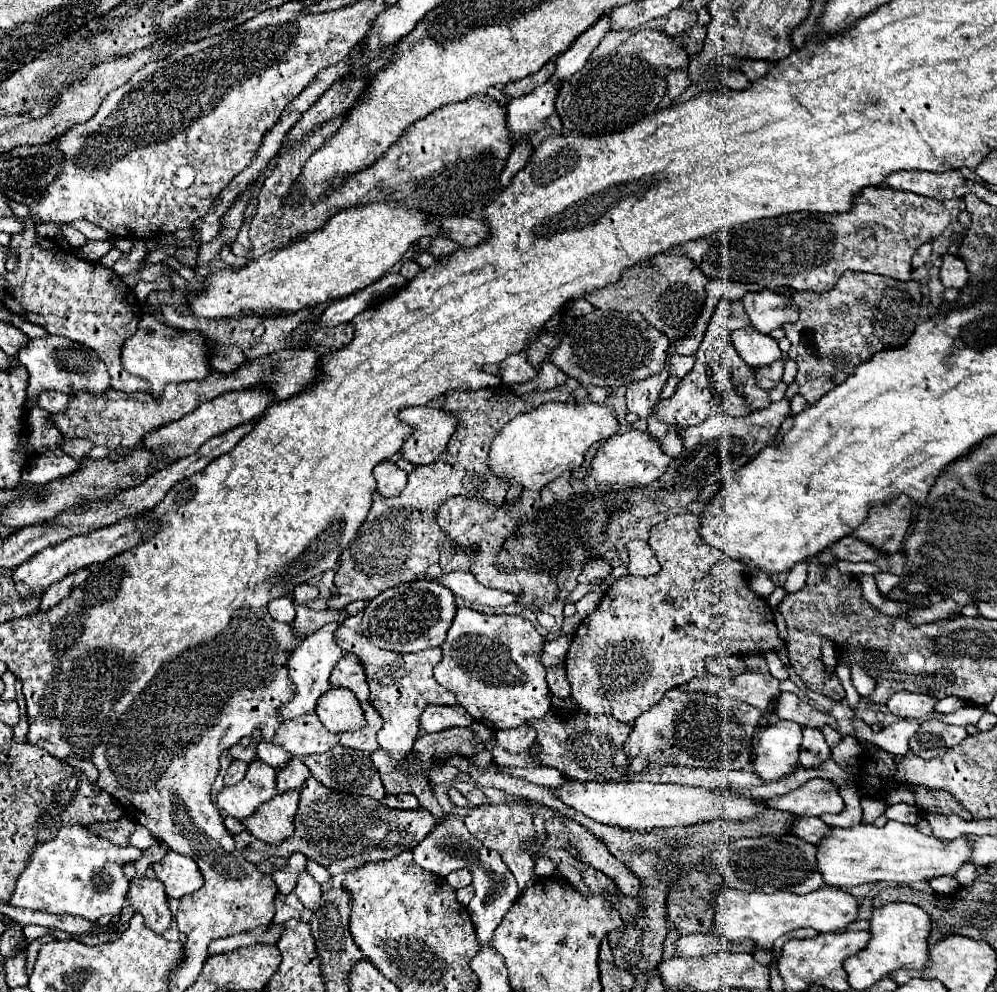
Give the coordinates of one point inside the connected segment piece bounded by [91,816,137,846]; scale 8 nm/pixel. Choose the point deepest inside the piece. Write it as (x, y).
(118, 831)

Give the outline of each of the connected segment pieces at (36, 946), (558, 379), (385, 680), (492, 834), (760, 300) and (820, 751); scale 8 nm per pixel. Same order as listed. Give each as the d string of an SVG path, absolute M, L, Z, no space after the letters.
M47 933L43 937L33 940L28 944L28 946L26 947L26 955L27 955L26 972L28 976L30 976L33 971L33 967L36 961L38 952L41 948L41 945L49 943L55 939L56 938L52 934Z
M543 362L539 368L537 368L537 376L529 382L523 382L523 384L513 384L509 386L513 392L517 394L527 394L527 392L533 392L533 390L551 390L551 388L557 388L561 386L563 382L567 380L567 376L555 368L555 364L551 362Z
M341 626L335 632L335 638L337 638L337 644L341 644L341 648L345 652L357 654L361 658L361 662L365 664L367 684L371 690L369 702L383 718L383 726L377 732L377 742L379 742L381 750L385 750L389 754L391 762L395 762L395 764L405 760L405 754L411 752L411 748L417 740L419 718L421 718L423 710L429 704L447 704L447 706L455 704L455 696L449 690L441 688L433 678L433 668L435 668L435 664L441 662L441 648L431 648L431 650L423 650L417 654L389 652L389 650L381 650L381 648L373 646L363 634L357 634L355 630L345 628L345 626Z
M511 802L511 804L485 804L485 806L477 806L471 808L467 818L465 818L465 826L467 830L485 844L485 848L497 850L503 858L503 862L509 866L509 870L513 872L513 876L517 878L519 890L523 892L525 888L529 888L529 884L537 878L533 872L535 860L531 858L527 844L535 840L535 826L533 826L533 816L541 810L539 804L535 802Z
M775 290L745 294L743 308L751 318L751 326L761 334L769 334L771 330L781 328L781 324L797 320L797 310L793 308L793 302L785 300Z
M803 728L803 742L799 750L799 764L803 768L817 768L817 764L825 762L829 758L831 750L823 738L823 732L819 728Z

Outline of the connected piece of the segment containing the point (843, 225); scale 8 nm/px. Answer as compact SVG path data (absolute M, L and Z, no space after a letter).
M877 186L857 192L853 196L853 208L843 214L785 214L779 218L751 220L677 248L711 280L723 278L755 282L765 288L789 286L793 290L825 292L837 284L845 270L909 280L915 250L941 236L949 222L951 214L943 202Z

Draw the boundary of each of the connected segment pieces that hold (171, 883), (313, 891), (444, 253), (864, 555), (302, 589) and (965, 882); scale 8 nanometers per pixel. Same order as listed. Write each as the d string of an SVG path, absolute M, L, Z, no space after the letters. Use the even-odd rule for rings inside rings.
M167 850L165 858L153 864L153 870L163 882L165 894L169 898L181 898L185 894L191 894L203 884L203 876L199 874L195 860L173 850Z
M305 870L305 872L299 874L297 886L295 886L295 894L303 902L303 906L307 906L309 910L317 910L319 898L321 898L321 884L317 884L315 878L309 876L309 872Z
M437 236L437 238L433 238L431 240L431 246L429 246L429 252L433 254L433 256L437 256L437 258L447 258L447 256L451 256L453 252L457 252L461 248L461 244L457 244L457 242L453 242L453 240L445 240L445 238L441 238L441 236Z
M845 536L845 538L837 540L829 548L829 552L833 552L837 556L837 560L849 560L849 562L871 562L871 560L881 556L877 552L877 548L873 548L869 544L863 544L855 536Z
M299 584L295 588L295 602L299 602L299 604L305 604L307 600L313 600L317 596L319 596L319 590L313 584Z
M965 864L965 868L961 868L961 872L957 872L955 878L959 880L961 886L971 886L973 880L975 880L975 876L977 876L977 872L975 872L973 864Z

